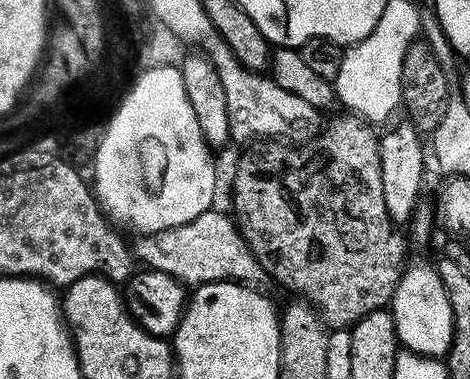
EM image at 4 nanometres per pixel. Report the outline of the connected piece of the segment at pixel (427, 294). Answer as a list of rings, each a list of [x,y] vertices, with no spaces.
[[[407,264],[394,288],[388,308],[394,314],[394,329],[398,333],[398,340],[409,352],[431,359],[442,359],[449,354],[450,344],[454,342],[452,303],[448,303],[448,291],[444,291],[444,283],[433,264]]]

